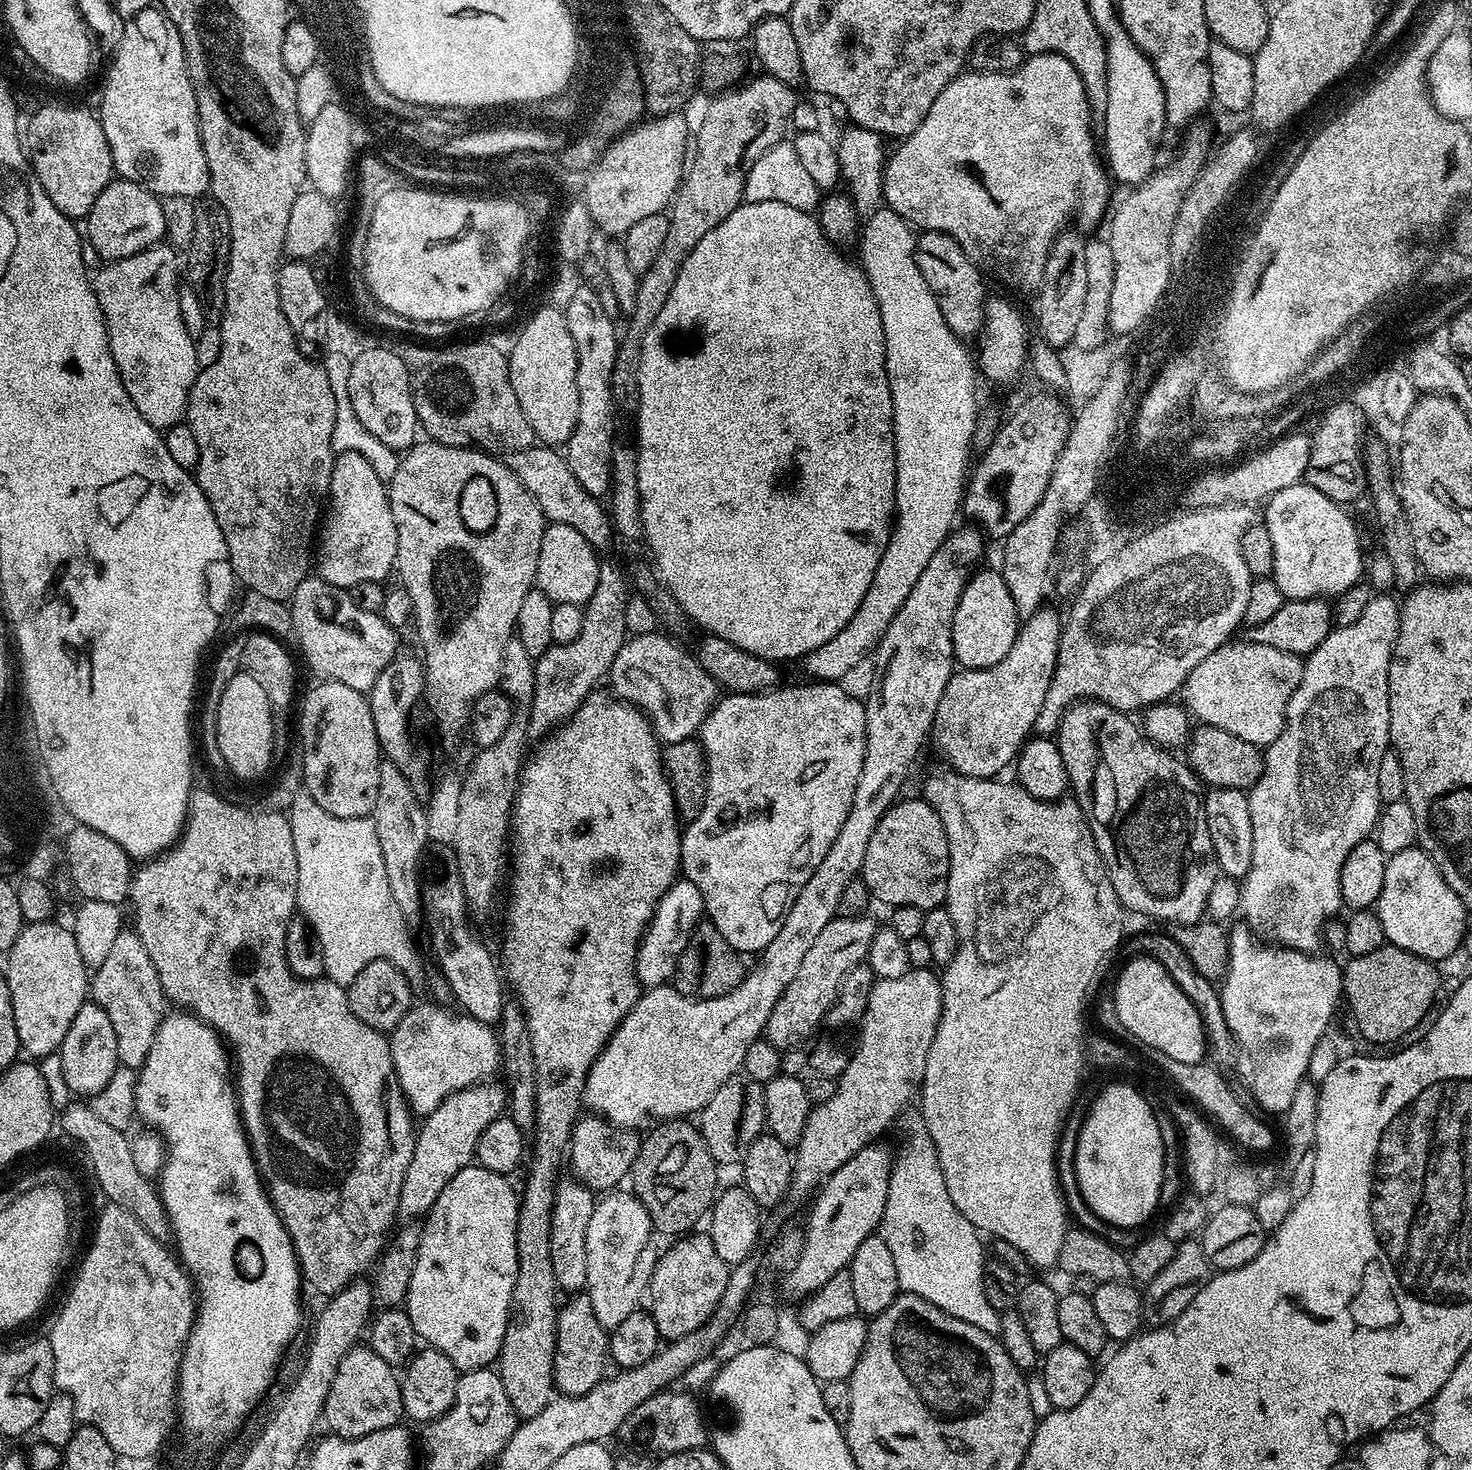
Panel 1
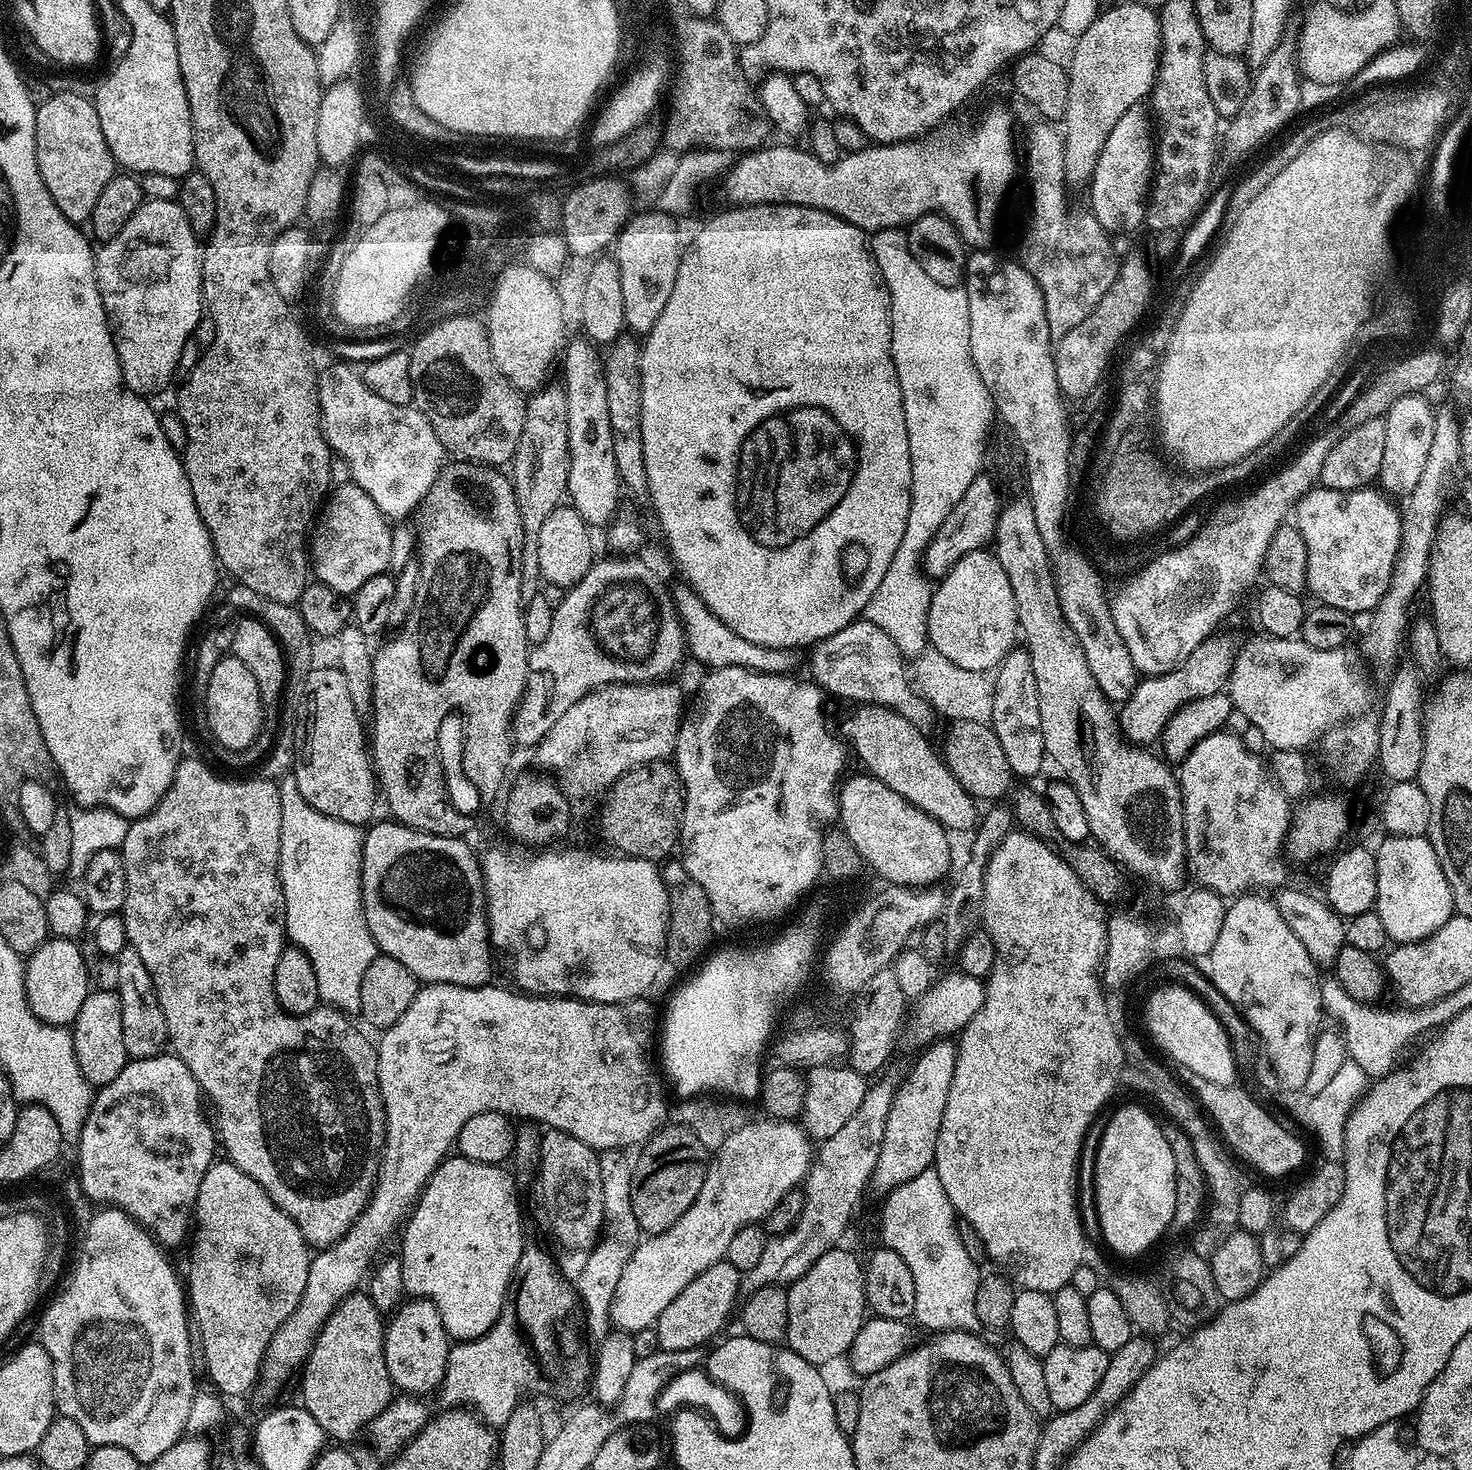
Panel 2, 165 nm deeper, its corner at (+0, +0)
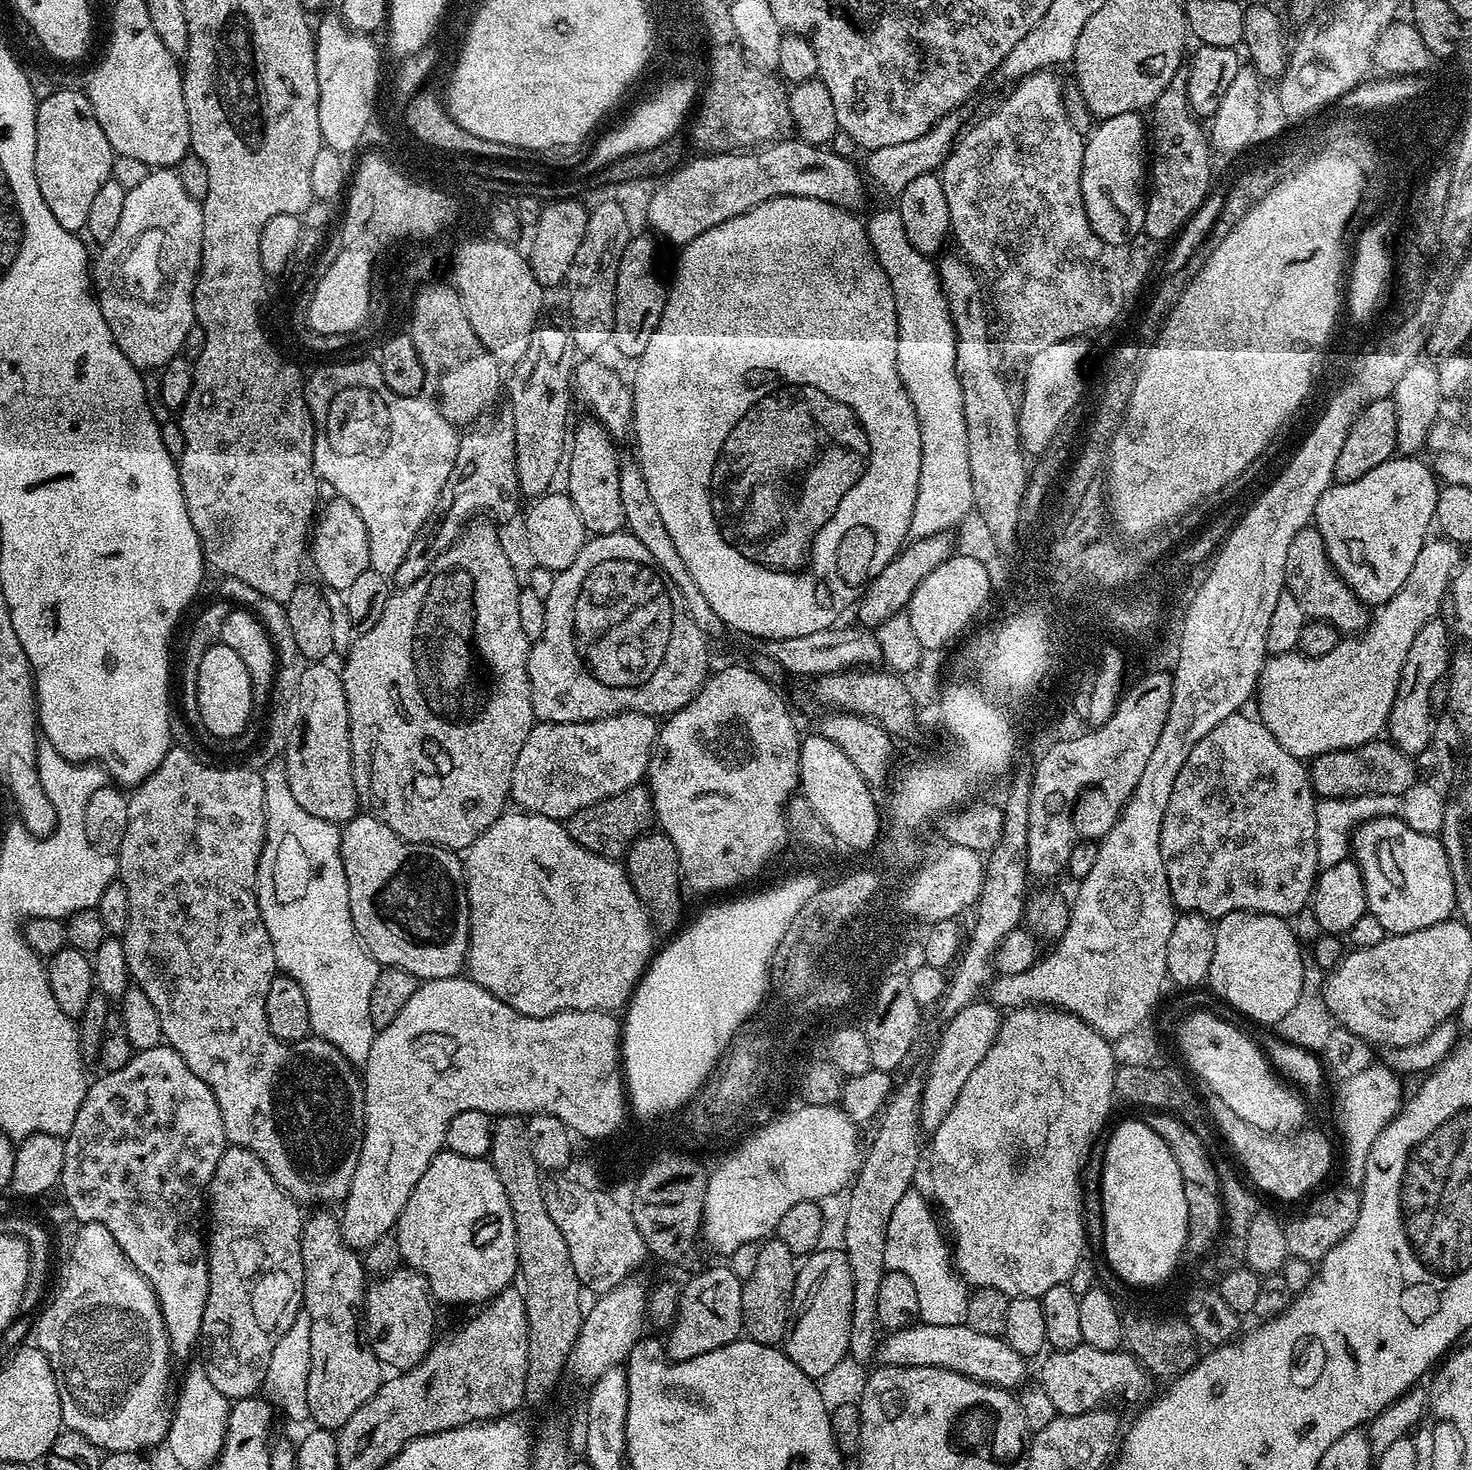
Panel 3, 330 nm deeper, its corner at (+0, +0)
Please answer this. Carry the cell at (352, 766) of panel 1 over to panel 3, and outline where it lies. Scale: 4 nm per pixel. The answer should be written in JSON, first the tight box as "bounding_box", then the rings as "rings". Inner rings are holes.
{"bounding_box":[282,662,362,826],"rings":[[[312,662],[309,663],[306,674],[302,674],[302,682],[298,682],[300,727],[298,735],[288,741],[282,759],[286,766],[286,782],[290,782],[290,794],[294,794],[298,806],[302,806],[306,814],[314,814],[314,818],[322,818],[322,822],[343,826],[358,815],[362,801],[354,786],[350,750],[350,714],[346,706],[346,690],[340,672],[332,669],[330,665],[331,663],[328,662]]]}

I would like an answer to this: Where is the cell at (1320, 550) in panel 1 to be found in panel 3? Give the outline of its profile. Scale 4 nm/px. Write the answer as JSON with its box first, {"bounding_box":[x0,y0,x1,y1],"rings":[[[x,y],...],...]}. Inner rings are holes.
{"bounding_box":[1314,454,1438,606],"rings":[[[1403,454],[1374,466],[1358,482],[1333,483],[1322,498],[1314,517],[1332,568],[1344,579],[1348,589],[1365,606],[1385,604],[1414,570],[1418,554],[1429,539],[1428,527],[1436,518],[1438,480],[1433,469]]]}

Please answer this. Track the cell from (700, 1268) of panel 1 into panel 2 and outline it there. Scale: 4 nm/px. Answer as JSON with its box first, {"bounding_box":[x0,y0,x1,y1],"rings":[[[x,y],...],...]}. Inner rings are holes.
{"bounding_box":[655,1259,742,1352],"rings":[[[728,1259],[719,1260],[714,1266],[702,1270],[655,1322],[656,1343],[659,1351],[677,1352],[704,1346],[711,1336],[716,1335],[724,1326],[732,1306],[736,1302],[736,1295],[742,1292],[742,1273],[733,1266]]]}

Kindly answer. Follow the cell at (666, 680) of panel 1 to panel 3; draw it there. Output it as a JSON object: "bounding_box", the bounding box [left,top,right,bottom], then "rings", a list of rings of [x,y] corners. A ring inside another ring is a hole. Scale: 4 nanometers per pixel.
{"bounding_box":[511,712,657,822],"rings":[[[615,712],[600,720],[587,720],[577,724],[537,723],[530,730],[526,742],[522,742],[518,762],[514,762],[511,803],[531,815],[567,822],[574,814],[578,814],[578,810],[599,804],[600,801],[641,783],[652,762],[657,735],[657,717],[641,712]]]}

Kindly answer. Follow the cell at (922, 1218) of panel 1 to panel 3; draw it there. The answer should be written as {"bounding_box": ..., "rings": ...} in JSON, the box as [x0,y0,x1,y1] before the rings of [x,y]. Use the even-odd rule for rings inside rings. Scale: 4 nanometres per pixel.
{"bounding_box":[884,1190,970,1326],"rings":[[[909,1190],[906,1194],[902,1194],[901,1200],[898,1201],[898,1206],[894,1206],[894,1214],[890,1214],[890,1226],[886,1226],[886,1262],[884,1263],[884,1267],[885,1269],[887,1269],[887,1271],[890,1271],[890,1272],[904,1272],[906,1274],[906,1278],[910,1278],[910,1282],[914,1282],[914,1291],[916,1291],[918,1294],[918,1310],[920,1311],[919,1319],[923,1321],[923,1323],[933,1324],[934,1326],[958,1326],[959,1324],[965,1323],[966,1321],[966,1306],[968,1305],[968,1294],[969,1294],[970,1288],[969,1288],[969,1285],[965,1283],[965,1281],[962,1279],[960,1273],[957,1272],[954,1267],[954,1256],[953,1256],[953,1253],[950,1251],[949,1241],[946,1239],[946,1236],[945,1236],[946,1241],[944,1241],[944,1236],[942,1233],[940,1233],[939,1226],[936,1225],[936,1216],[934,1213],[932,1213],[931,1206],[928,1205],[929,1197],[927,1195],[925,1195],[926,1197],[924,1197],[922,1193],[916,1192],[916,1191],[917,1190]]]}

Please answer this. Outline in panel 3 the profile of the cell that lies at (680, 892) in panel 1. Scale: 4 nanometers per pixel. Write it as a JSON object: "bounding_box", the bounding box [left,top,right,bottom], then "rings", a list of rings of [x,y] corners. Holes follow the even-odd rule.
{"bounding_box":[463,810,658,1016],"rings":[[[508,810],[505,811],[503,816],[497,818],[494,823],[491,824],[487,830],[479,836],[468,849],[466,849],[466,855],[463,857],[464,862],[464,879],[468,882],[468,905],[470,906],[470,938],[468,939],[468,959],[466,961],[466,972],[471,980],[478,986],[482,986],[490,994],[497,996],[502,1002],[506,1002],[506,1006],[510,1006],[514,1010],[518,1010],[522,1014],[527,1016],[549,1016],[555,1012],[568,1012],[570,1009],[574,1010],[594,1010],[595,1012],[610,1012],[615,1013],[616,1008],[623,1009],[627,1005],[628,1001],[632,998],[632,993],[636,991],[636,986],[640,982],[641,976],[644,975],[650,961],[654,956],[654,949],[657,947],[656,939],[658,939],[657,933],[654,931],[654,925],[652,917],[647,908],[644,907],[644,903],[638,898],[638,894],[634,890],[634,886],[630,882],[625,865],[617,862],[615,859],[599,856],[594,854],[590,850],[586,850],[582,846],[578,846],[574,842],[574,838],[570,838],[567,827],[559,820],[551,820],[545,816],[534,816],[523,810]]]}

